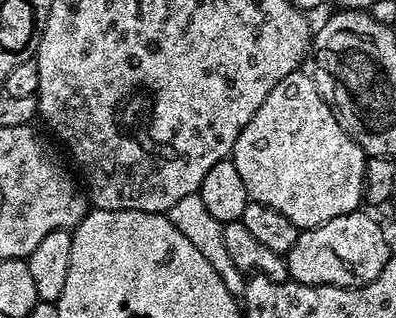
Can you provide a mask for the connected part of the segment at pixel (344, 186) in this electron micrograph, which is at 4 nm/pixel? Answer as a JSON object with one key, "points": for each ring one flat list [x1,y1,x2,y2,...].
{"points":[[295,72,284,76,284,80,280,80,280,84,276,84,276,88,272,88,272,92,268,92,268,100,264,100,264,104,260,104,260,108,256,108,256,116,252,116,252,120,248,120,248,124,240,132,232,151,232,160,236,164,236,172,240,172,240,180,244,180,244,188,250,193,251,202,268,204,268,208,276,208,276,212,288,216,288,220,292,220,292,224,296,224,302,230,310,230,328,220,336,220,336,216,350,214,363,205,368,156,351,140,348,132,344,132,344,128,340,128,333,108,323,100,322,91,314,82,313,77,309,73,302,73]]}

